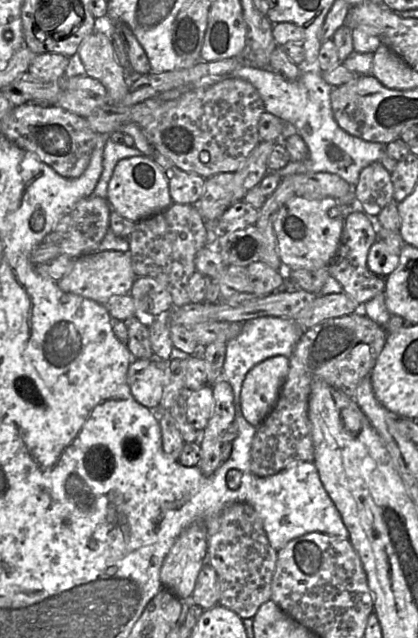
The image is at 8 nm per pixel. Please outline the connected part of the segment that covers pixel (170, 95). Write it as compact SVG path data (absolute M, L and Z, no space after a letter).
M239 66L232 72L206 76L182 87L166 91L153 98L169 101L193 90L214 85L231 78L241 78L250 82L260 94L266 112L279 117L284 122L291 123L308 147L308 156L303 161L290 161L284 168L271 171L281 178L307 172L328 172L336 174L355 187L361 170L369 164L380 161L385 145L369 142L350 135L336 122L330 100L332 86L322 77L322 71L317 67L303 67L302 73L296 80L289 80L273 70L255 69Z

